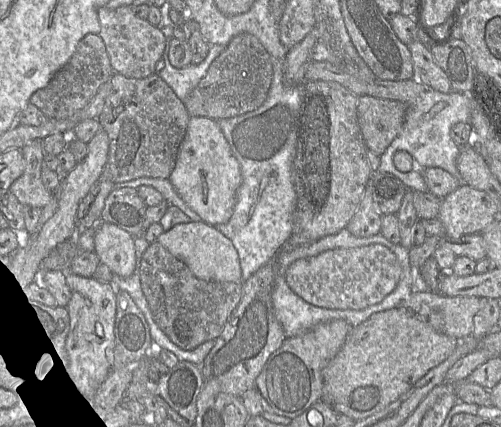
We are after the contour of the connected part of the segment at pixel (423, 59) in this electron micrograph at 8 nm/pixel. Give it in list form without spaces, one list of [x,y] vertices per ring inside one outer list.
[[[420,40],[411,43],[408,48],[413,61],[414,79],[429,89],[442,93],[452,92],[451,82],[447,74],[435,62],[431,48]]]

